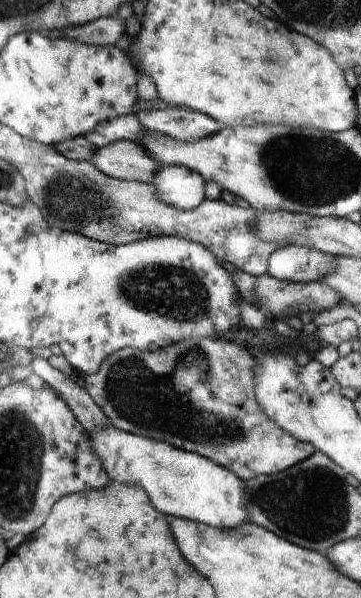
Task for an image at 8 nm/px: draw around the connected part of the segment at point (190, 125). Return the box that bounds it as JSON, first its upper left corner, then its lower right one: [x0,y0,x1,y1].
[137,108,224,143]

